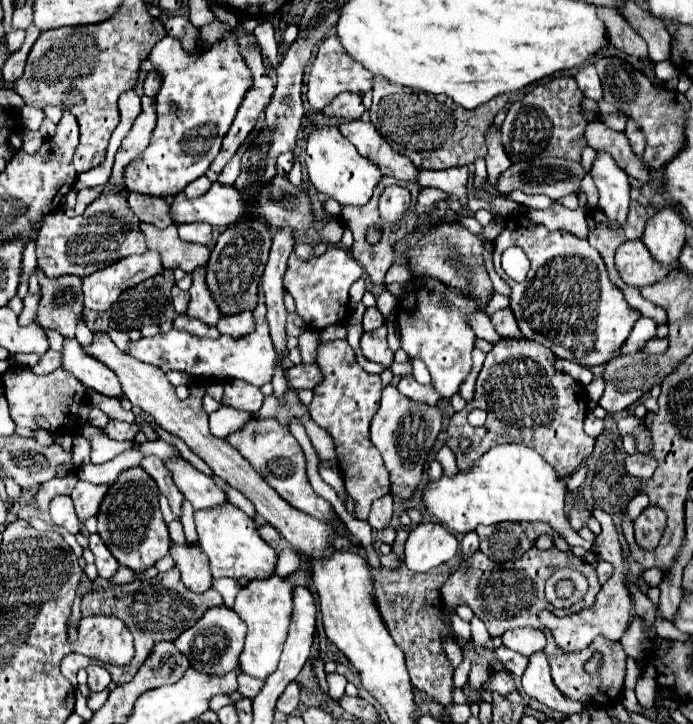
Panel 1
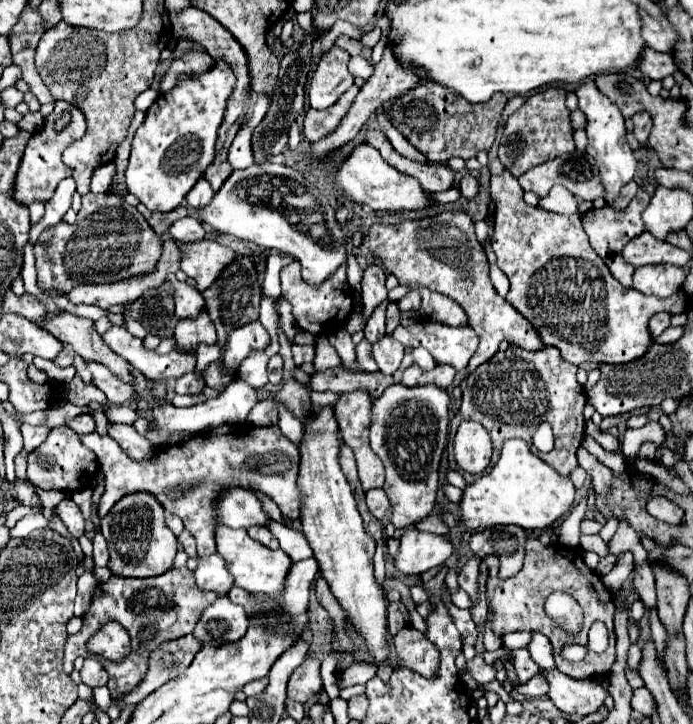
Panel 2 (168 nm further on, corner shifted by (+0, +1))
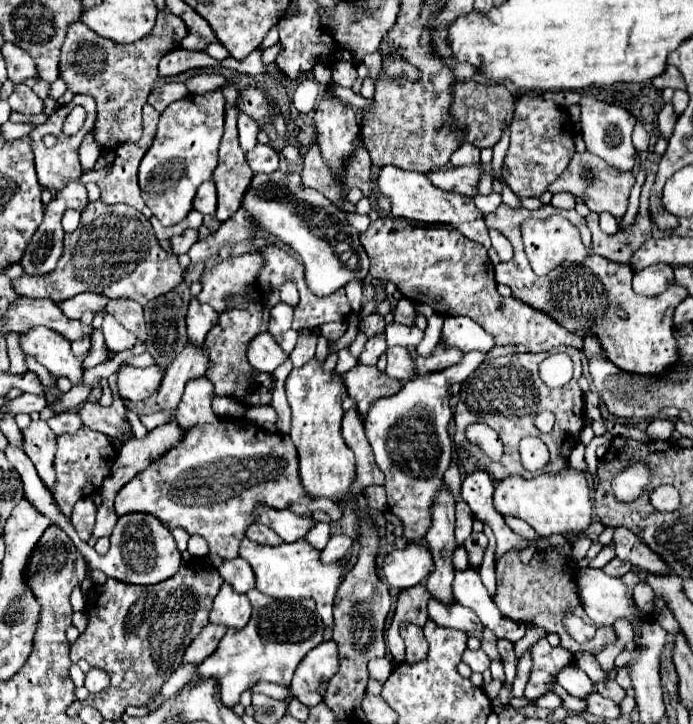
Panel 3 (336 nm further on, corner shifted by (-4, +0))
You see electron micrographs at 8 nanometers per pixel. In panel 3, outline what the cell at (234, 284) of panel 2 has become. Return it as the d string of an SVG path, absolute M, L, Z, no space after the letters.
M237 296L237 298L233 298L233 302L241 302L241 304L237 304L227 314L221 314L219 324L215 324L215 328L205 338L203 346L205 346L205 352L209 356L209 366L207 366L205 376L213 382L217 396L235 398L235 400L243 402L245 406L269 406L271 404L271 394L273 394L273 388L275 388L273 376L265 374L265 372L257 372L247 360L249 342L257 334L267 332L269 310L263 308L261 304L257 304L253 300L253 296L249 296L249 298Z

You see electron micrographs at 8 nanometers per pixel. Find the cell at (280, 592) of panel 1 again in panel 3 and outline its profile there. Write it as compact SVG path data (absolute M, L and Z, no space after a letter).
M337 534L337 536L333 536L333 538L329 540L329 544L323 548L321 558L323 558L325 562L333 562L333 560L337 560L339 556L343 556L343 554L351 548L351 544L353 544L353 538L351 538L351 536L347 536L347 534Z

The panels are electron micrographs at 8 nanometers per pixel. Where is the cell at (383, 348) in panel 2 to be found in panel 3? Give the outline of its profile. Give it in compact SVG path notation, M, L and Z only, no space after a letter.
M389 348L387 350L387 370L385 374L389 378L395 378L395 380L401 380L401 382L407 382L409 378L415 378L417 376L417 368L415 368L415 362L409 354L407 348Z

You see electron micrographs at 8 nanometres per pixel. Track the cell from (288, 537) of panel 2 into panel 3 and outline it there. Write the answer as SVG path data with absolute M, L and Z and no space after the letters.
M319 522L315 528L311 528L309 536L305 536L305 540L317 550L323 550L327 546L329 538L331 538L331 526L327 522Z

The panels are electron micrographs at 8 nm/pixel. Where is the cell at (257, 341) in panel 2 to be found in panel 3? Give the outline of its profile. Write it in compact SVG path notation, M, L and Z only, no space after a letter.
M269 332L257 336L257 340L253 340L253 344L249 344L249 362L259 372L269 372L271 374L287 358L289 358L289 354L285 354L281 350L281 346L275 344L275 340Z

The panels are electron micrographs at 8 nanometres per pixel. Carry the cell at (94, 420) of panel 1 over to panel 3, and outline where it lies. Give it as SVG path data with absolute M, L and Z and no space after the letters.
M61 412L57 416L53 416L49 422L49 428L61 436L61 434L67 434L67 432L77 432L81 428L81 422L79 422L79 416L75 412Z

